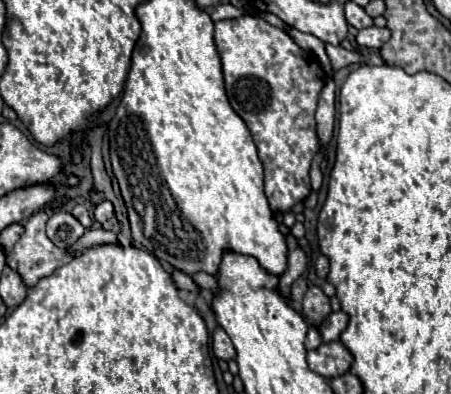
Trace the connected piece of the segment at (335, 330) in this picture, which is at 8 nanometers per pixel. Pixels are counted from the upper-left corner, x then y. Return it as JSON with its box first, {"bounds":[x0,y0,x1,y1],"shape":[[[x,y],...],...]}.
{"bounds":[319,312,349,342],"shape":[[[331,312],[331,316],[327,316],[327,320],[323,320],[323,324],[319,324],[319,332],[323,342],[333,342],[339,340],[341,332],[347,328],[349,316],[345,312]]]}

